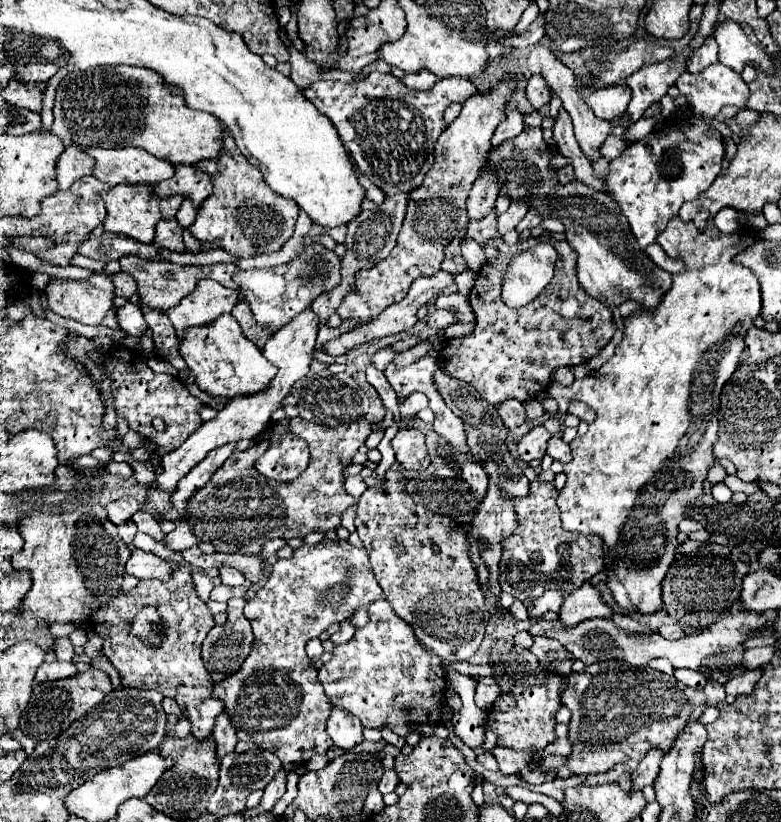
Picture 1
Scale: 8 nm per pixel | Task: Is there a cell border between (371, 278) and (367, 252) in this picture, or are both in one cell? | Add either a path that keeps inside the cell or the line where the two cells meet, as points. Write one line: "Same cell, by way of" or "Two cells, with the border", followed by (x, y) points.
Two cells, with the border (337, 313), (344, 297), (350, 292), (350, 289), (353, 289), (354, 277), (357, 272), (374, 268), (374, 265), (382, 262), (395, 249), (406, 214)

